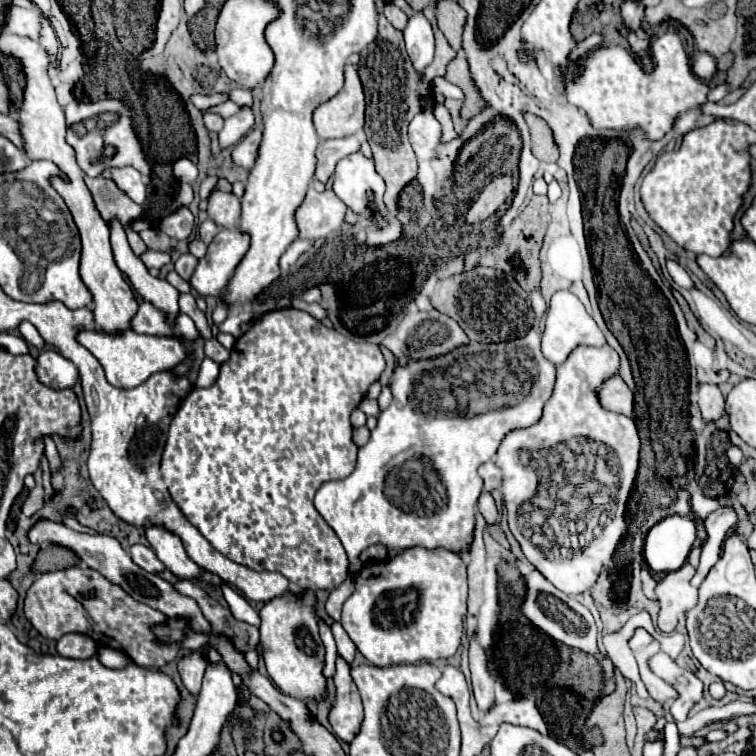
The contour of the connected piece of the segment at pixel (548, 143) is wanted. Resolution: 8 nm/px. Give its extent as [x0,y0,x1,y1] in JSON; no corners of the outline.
[523,112,559,162]

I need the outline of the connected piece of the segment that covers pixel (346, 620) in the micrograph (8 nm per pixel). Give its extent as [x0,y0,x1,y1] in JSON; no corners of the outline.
[341,546,467,666]

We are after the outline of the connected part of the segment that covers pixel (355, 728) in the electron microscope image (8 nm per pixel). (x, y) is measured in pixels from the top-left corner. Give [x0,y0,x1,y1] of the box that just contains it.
[329,656,363,744]

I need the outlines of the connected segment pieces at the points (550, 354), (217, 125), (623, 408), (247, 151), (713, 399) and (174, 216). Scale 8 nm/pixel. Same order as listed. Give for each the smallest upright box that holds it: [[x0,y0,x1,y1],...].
[[541,290,605,366],[203,112,223,132],[597,374,633,416],[231,128,261,170],[699,384,725,422],[159,206,194,240]]

